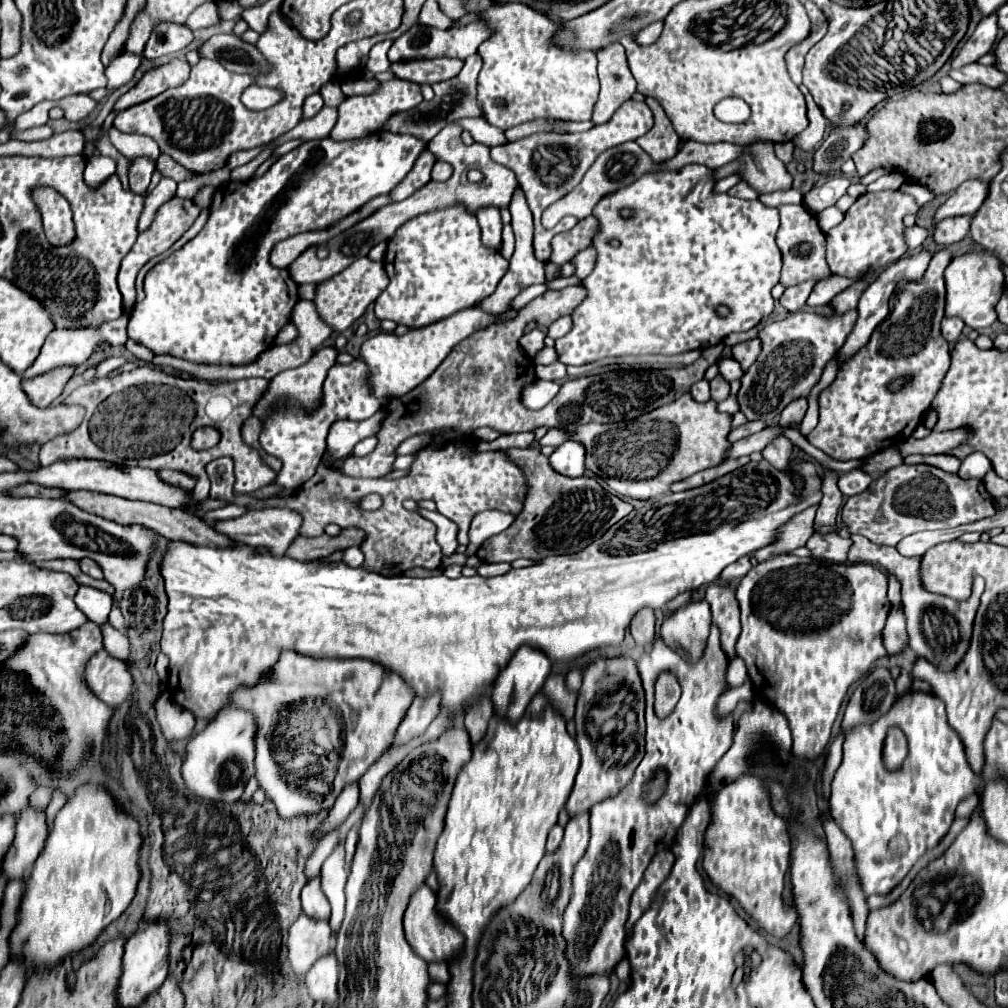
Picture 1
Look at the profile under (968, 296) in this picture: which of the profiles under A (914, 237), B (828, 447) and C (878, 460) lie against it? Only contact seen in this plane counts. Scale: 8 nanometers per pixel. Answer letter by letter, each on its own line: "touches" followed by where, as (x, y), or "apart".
A: apart
B: touches (944, 287)
C: apart

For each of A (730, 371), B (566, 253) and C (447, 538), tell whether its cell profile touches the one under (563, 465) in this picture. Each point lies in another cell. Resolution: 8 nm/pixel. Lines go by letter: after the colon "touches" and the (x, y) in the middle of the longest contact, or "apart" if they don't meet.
A: apart
B: apart
C: apart

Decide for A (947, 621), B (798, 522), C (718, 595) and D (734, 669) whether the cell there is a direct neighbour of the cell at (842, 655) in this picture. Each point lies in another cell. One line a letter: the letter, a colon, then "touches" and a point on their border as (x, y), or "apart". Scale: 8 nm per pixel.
A: touches (871, 564)
B: touches (774, 556)
C: touches (740, 621)
D: touches (745, 664)

